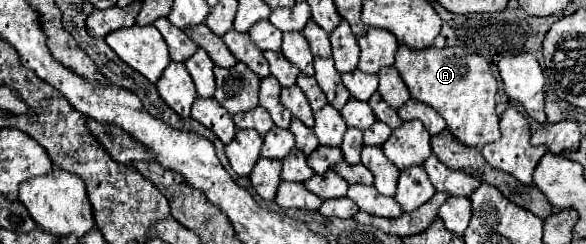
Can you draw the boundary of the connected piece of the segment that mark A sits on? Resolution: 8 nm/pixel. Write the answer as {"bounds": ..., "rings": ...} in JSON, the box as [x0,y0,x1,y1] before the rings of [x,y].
{"bounds":[395,45,501,149],"rings":[[[399,45],[395,53],[395,69],[409,87],[411,97],[431,105],[447,121],[447,129],[463,145],[483,149],[487,143],[493,143],[501,137],[499,117],[495,113],[497,81],[491,75],[485,57],[467,53],[461,47],[429,47],[425,51],[413,51],[405,45]]]}

